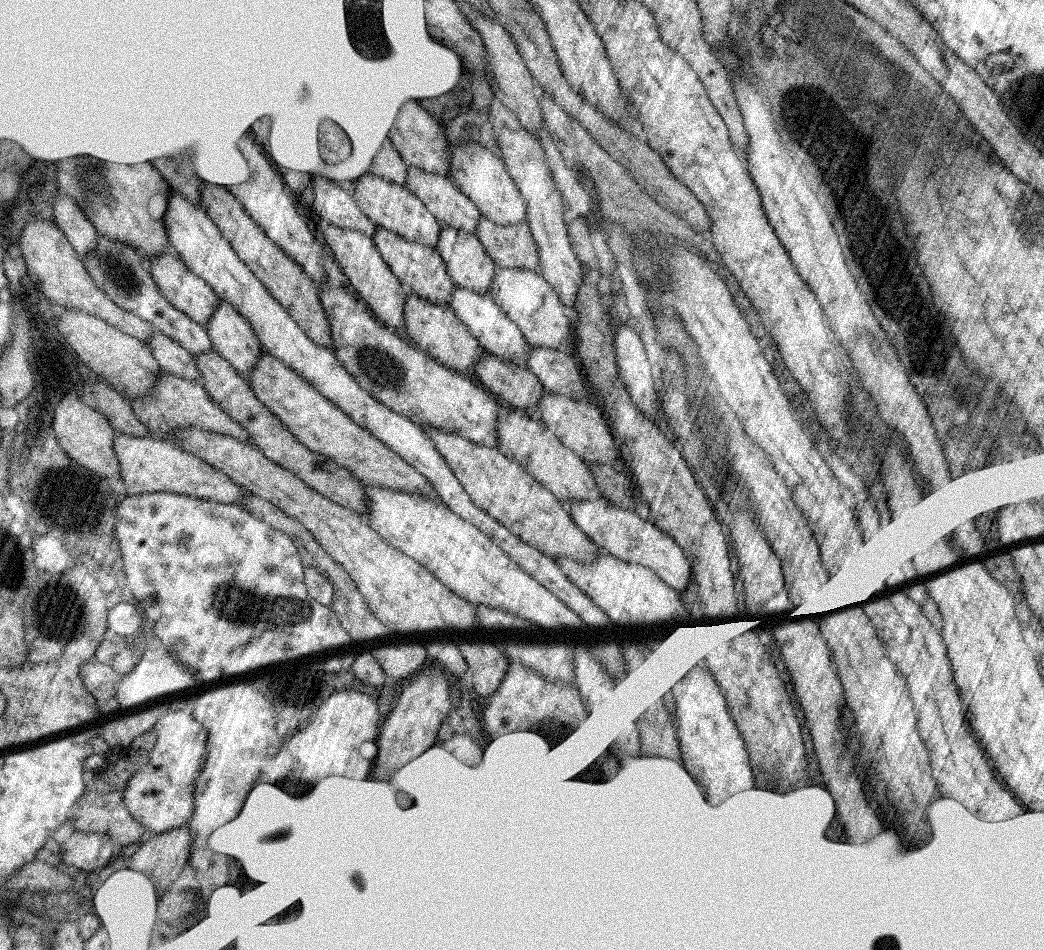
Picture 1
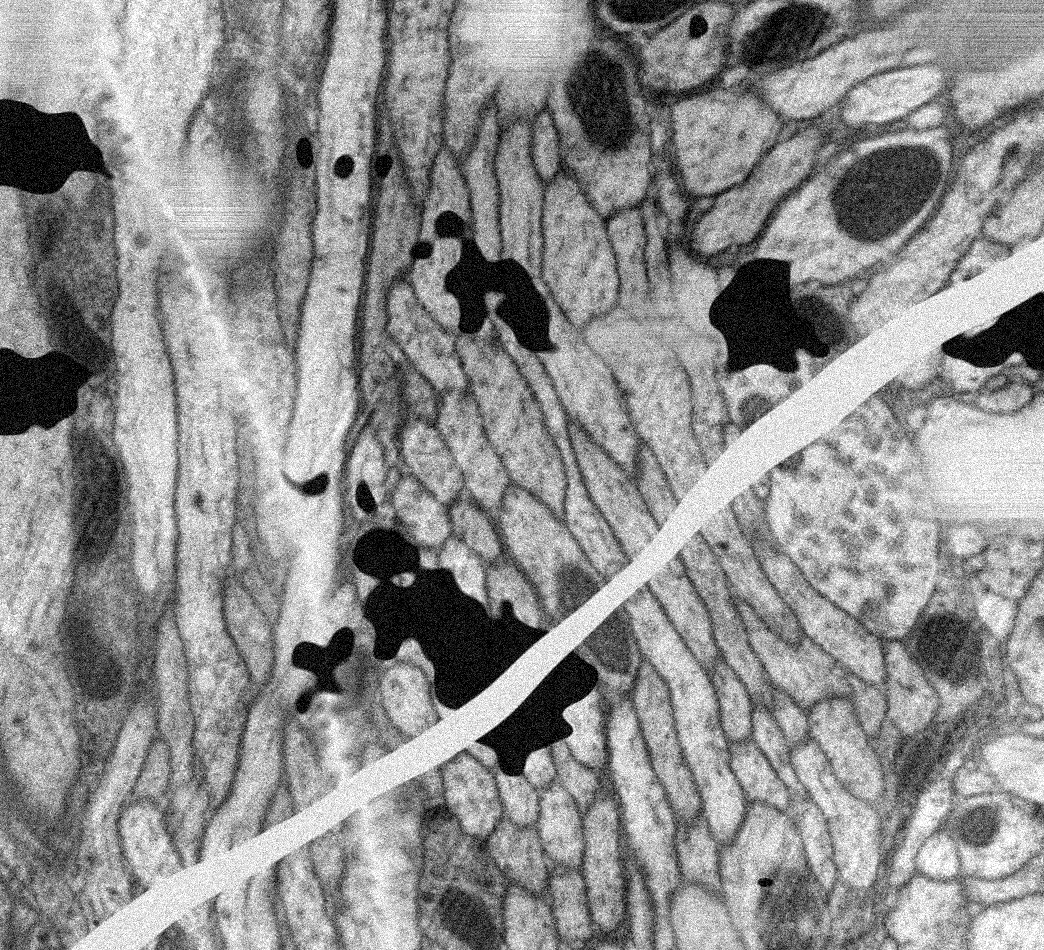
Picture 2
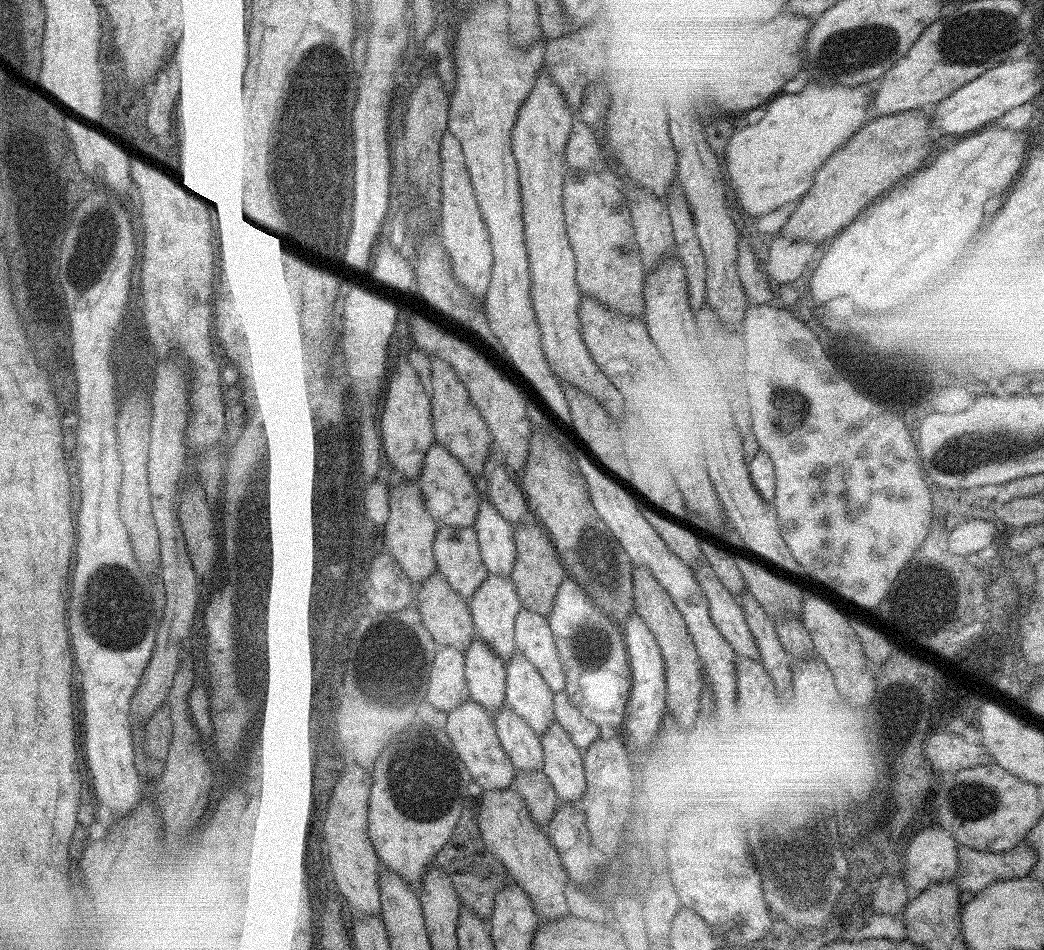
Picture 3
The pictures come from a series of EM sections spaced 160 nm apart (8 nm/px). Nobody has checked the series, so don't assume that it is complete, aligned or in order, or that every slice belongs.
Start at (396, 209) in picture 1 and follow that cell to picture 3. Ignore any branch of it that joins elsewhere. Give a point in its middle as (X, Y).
(526, 693)

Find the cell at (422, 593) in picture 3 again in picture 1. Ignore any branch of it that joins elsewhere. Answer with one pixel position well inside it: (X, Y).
(516, 245)

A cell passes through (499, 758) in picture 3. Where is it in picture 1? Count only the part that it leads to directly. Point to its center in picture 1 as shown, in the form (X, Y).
(418, 139)

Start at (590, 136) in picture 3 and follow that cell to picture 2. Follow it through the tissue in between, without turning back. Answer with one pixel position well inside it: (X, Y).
(546, 144)

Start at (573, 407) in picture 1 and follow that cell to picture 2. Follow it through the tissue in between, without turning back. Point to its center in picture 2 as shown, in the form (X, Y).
(427, 458)

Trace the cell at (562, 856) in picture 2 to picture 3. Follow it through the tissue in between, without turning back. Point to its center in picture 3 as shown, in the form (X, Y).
(564, 765)

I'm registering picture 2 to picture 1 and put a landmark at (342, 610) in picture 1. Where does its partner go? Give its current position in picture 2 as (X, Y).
(721, 409)

